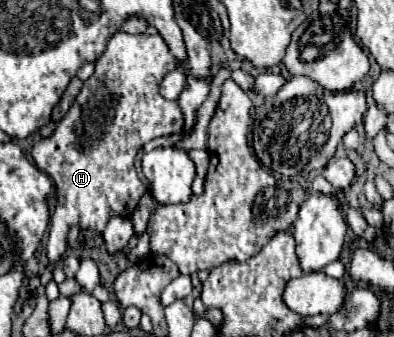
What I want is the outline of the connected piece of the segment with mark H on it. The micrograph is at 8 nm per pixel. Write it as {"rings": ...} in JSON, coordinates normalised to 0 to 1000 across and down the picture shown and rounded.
{"rings":[[[297,95],[277,125],[256,172],[241,178],[241,214],[236,226],[211,243],[206,273],[185,297],[175,332],[145,362],[140,392],[124,409],[99,415],[79,463],[104,510],[114,510],[145,564],[145,605],[129,641],[129,677],[124,677],[124,712],[119,712],[119,760],[129,783],[145,783],[155,760],[170,742],[170,682],[180,665],[195,665],[201,677],[251,688],[266,677],[272,653],[282,641],[327,647],[353,605],[358,582],[373,570],[368,546],[353,534],[343,504],[343,463],[348,445],[363,439],[378,415],[459,392],[464,356],[459,326],[444,303],[419,297],[404,279],[404,249],[419,231],[419,220],[439,214],[449,202],[449,172],[434,160],[414,113],[373,107],[373,101],[317,101]]]}

